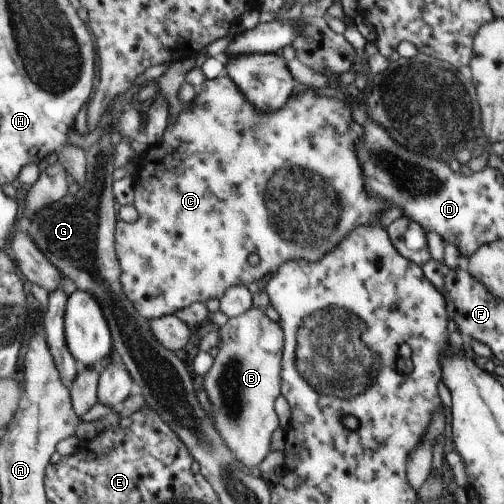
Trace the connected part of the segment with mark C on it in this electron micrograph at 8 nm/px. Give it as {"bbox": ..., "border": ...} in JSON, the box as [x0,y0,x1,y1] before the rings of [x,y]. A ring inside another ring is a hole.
{"bbox":[114,73,385,320],"border":[[[222,73],[216,78],[203,80],[190,105],[183,107],[172,123],[166,124],[157,144],[146,144],[145,150],[137,155],[134,164],[132,205],[137,211],[137,219],[131,223],[118,220],[114,233],[114,250],[120,266],[122,290],[135,306],[135,310],[144,319],[149,320],[163,315],[173,315],[175,311],[187,308],[193,303],[204,304],[210,298],[219,300],[232,286],[246,287],[247,284],[258,280],[262,283],[287,261],[317,262],[327,252],[330,253],[330,250],[334,249],[354,228],[377,224],[385,204],[379,198],[367,196],[363,188],[363,174],[353,146],[355,140],[349,136],[351,121],[351,112],[341,100],[337,100],[337,97],[318,96],[309,87],[302,92],[289,95],[281,108],[262,113],[243,96],[242,91],[235,86],[227,74]],[[251,252],[259,256],[259,263],[256,266],[250,266],[247,262],[247,256]]]}

